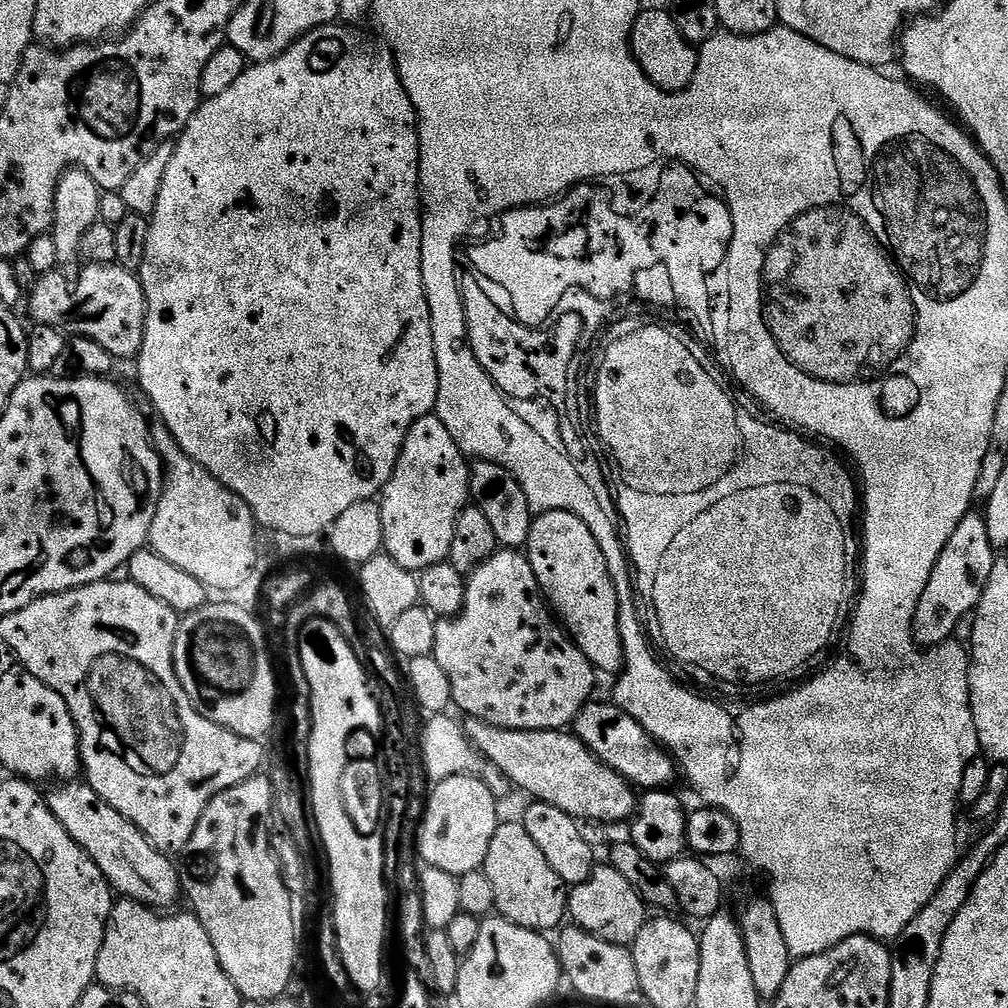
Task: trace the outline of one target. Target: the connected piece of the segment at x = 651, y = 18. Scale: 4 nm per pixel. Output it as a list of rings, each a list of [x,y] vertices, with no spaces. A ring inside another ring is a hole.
[[[645,7],[632,27],[632,57],[642,66],[646,78],[664,92],[684,92],[692,85],[700,57],[697,45],[684,37],[671,11]]]

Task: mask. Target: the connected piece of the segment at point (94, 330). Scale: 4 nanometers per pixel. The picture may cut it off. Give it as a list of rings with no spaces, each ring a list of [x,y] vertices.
[[[88,264],[80,272],[80,277],[71,284],[64,276],[57,274],[44,274],[37,279],[34,290],[26,300],[26,308],[32,311],[33,321],[36,324],[50,324],[53,328],[60,329],[65,334],[73,337],[84,336],[88,340],[98,342],[117,361],[135,361],[142,350],[142,338],[146,330],[146,298],[144,288],[140,285],[140,278],[137,273],[128,272],[119,264]]]

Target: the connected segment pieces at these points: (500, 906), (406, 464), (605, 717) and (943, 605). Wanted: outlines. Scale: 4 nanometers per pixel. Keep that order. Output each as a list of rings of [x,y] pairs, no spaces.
[[[501,823],[497,827],[482,870],[494,886],[495,911],[511,924],[548,934],[551,928],[559,929],[565,923],[569,889],[564,880],[554,874],[530,834],[526,834],[523,823]]]
[[[436,415],[418,418],[418,422],[410,426],[392,476],[378,500],[382,514],[383,551],[394,562],[398,562],[398,566],[402,566],[407,572],[419,574],[425,568],[447,561],[450,542],[454,542],[456,519],[470,500],[469,475],[469,461],[454,442],[450,430],[442,426]]]
[[[589,702],[585,704],[583,710],[577,714],[575,720],[572,721],[571,731],[587,746],[591,752],[595,754],[599,760],[606,766],[610,766],[610,770],[614,770],[622,778],[626,778],[628,783],[640,790],[664,790],[669,787],[668,784],[675,776],[678,776],[678,769],[672,755],[668,753],[668,749],[664,748],[653,738],[645,728],[639,724],[634,718],[630,718],[630,714],[626,714],[614,702],[608,704],[596,704],[597,702]]]
[[[976,510],[969,512],[958,522],[958,530],[950,534],[950,542],[946,542],[934,574],[930,574],[930,582],[926,582],[926,590],[922,590],[922,598],[918,598],[912,619],[912,639],[921,649],[935,649],[936,645],[947,644],[955,637],[952,635],[956,627],[975,613],[997,558],[997,549],[990,542],[990,534],[986,534],[983,515]]]

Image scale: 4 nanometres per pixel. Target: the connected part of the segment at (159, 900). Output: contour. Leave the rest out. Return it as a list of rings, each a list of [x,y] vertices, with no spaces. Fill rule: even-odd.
[[[68,782],[56,786],[52,793],[47,793],[48,809],[62,822],[62,826],[84,848],[102,870],[108,884],[121,897],[137,900],[148,908],[172,910],[182,900],[180,872],[171,864],[165,853],[157,850],[142,833],[134,827],[118,810],[114,810],[102,799],[87,782]]]

